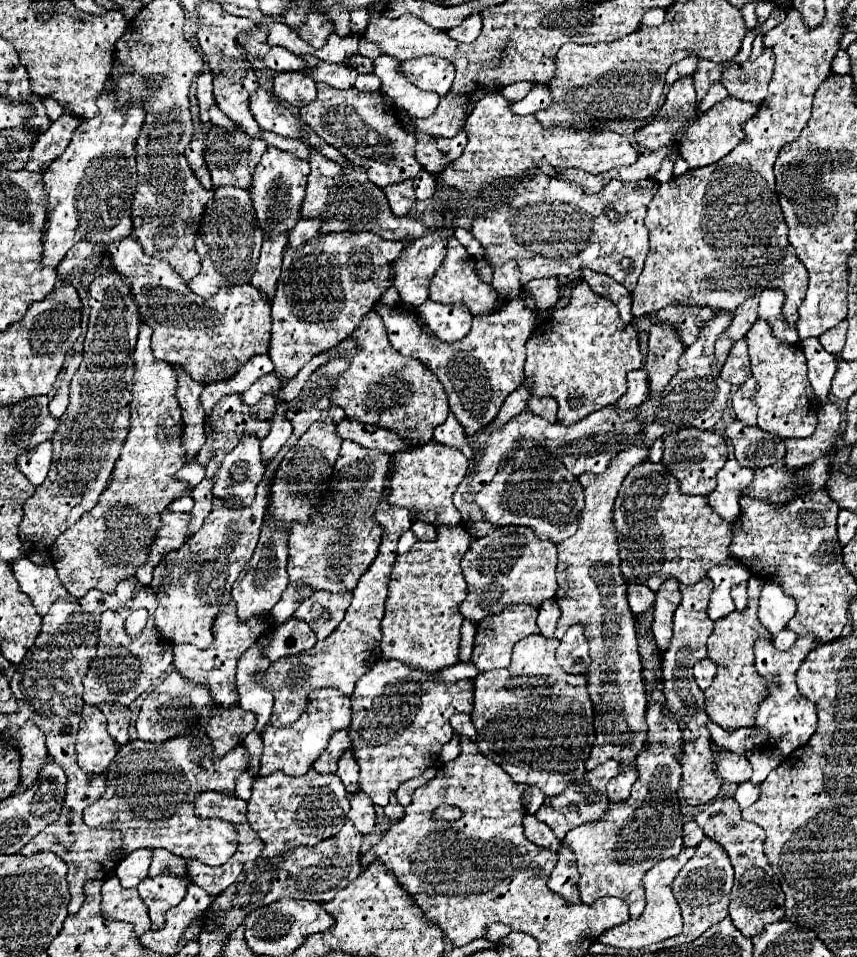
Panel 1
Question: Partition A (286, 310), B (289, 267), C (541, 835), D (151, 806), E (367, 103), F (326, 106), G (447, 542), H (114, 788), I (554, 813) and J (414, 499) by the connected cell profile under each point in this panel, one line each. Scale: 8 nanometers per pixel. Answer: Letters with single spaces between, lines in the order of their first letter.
A B
C
D H
E F
G
I
J

